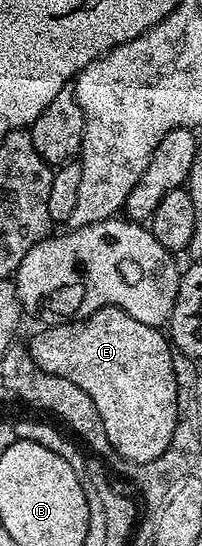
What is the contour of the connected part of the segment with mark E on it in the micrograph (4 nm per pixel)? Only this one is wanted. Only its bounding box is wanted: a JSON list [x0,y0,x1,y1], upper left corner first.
[28,305,179,467]

